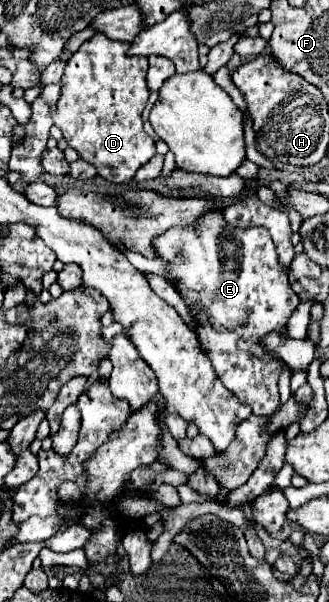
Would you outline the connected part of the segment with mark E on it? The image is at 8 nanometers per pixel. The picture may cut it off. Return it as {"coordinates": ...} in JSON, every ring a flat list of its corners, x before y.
{"coordinates":[[211,210,201,216,195,226,177,226,153,240,153,250,159,258,173,264,167,272,167,282,181,294,187,304,189,314,193,316,197,328,199,346,205,356,209,356,217,380,221,380,239,402,253,408,255,416,271,416,279,408,279,390,277,380,281,374,281,356,263,346,263,338,269,332,287,334,287,320,293,310,299,306,297,294,289,286,287,268,279,262,275,244,265,228,235,228,229,226,221,210]]}

